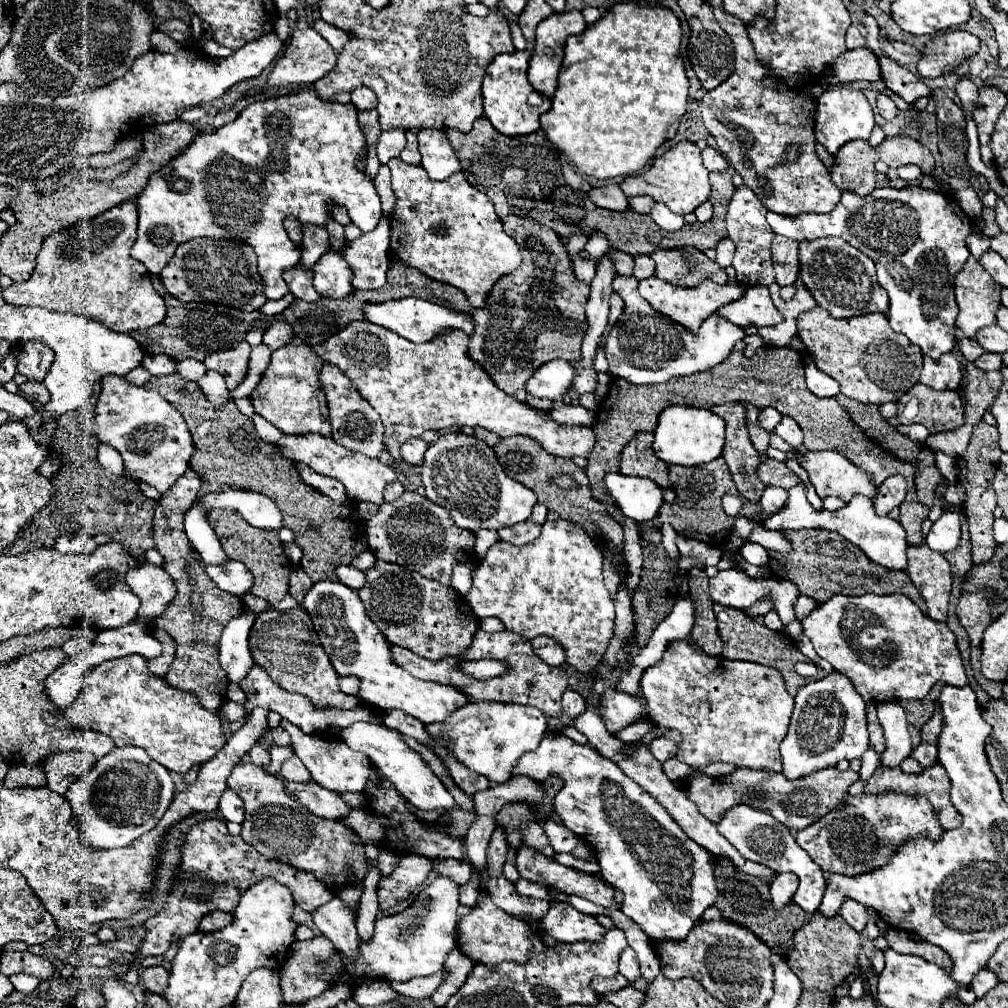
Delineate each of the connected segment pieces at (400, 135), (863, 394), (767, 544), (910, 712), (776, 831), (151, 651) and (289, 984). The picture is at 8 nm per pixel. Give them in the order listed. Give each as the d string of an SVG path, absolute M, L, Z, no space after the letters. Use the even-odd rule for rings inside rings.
M397 128L391 132L383 132L377 142L377 156L381 164L387 164L391 158L397 158L405 148L405 130Z
M815 306L797 318L797 330L817 368L835 378L847 398L881 406L885 402L897 402L919 382L923 364L921 348L909 342L907 336L893 332L887 316L881 312L835 320L829 312Z
M758 524L751 532L749 542L757 542L761 544L763 548L771 548L771 550L777 550L777 552L789 552L791 550L791 544L787 538L781 536L781 532L777 530L767 530Z
M933 688L933 692L929 692L923 700L899 700L899 704L903 706L905 714L907 714L907 722L915 728L923 728L923 724L933 716L935 712L935 700L937 700L939 690Z
M739 804L735 808L731 808L723 820L719 822L719 832L721 836L725 836L739 852L743 858L759 862L767 868L771 868L773 872L793 872L799 876L799 888L797 894L793 896L793 902L797 906L801 906L805 912L815 912L821 896L825 892L825 878L823 878L823 870L811 860L811 856L805 854L803 848L799 848L799 844L795 842L795 838L791 836L791 830L787 826L783 826L781 822L777 822L771 814L755 810L751 806Z
M133 620L133 624L125 624L115 630L99 632L97 642L89 648L89 668L111 660L121 658L129 654L141 654L145 658L155 658L161 654L161 644L151 636L151 630L145 628L139 620Z
M325 936L291 944L281 974L285 1004L303 1004L329 988L325 972L321 972L319 966L329 960L331 952L335 952L335 948Z

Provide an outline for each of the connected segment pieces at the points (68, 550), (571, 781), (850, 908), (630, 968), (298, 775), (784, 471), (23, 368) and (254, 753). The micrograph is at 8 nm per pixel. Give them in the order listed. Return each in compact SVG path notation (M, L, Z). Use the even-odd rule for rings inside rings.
M61 536L57 538L55 548L65 554L81 554L81 552L93 552L97 544L91 536Z
M545 732L537 750L521 756L515 764L513 772L527 774L535 780L541 780L549 774L559 776L565 786L557 792L553 802L553 812L561 818L561 822L579 834L595 852L601 864L601 878L607 878L609 884L623 890L625 896L625 914L631 916L633 922L649 936L653 942L661 940L685 940L689 930L703 920L721 920L721 912L713 906L717 898L715 876L711 854L701 850L699 844L693 844L689 836L673 822L667 810L637 782L623 774L623 770L606 759L590 745L581 745L563 734ZM529 758L529 766L523 768L523 762Z
M845 900L843 906L841 906L841 916L845 918L845 922L855 928L857 932L863 932L867 922L869 922L869 914L867 914L867 908L857 904L855 900Z
M629 946L621 952L621 958L619 958L619 972L621 972L623 976L627 976L629 982L633 982L633 980L637 980L637 978L641 976L637 954L635 954L633 948L629 948Z
M295 754L281 764L281 776L285 780L293 780L293 782L309 782L311 780L307 768L303 768L303 762Z
M765 458L759 468L757 468L757 476L763 484L767 486L779 486L785 490L791 490L793 486L797 486L801 480L797 478L797 474L793 474L783 462Z
M41 342L17 344L11 348L17 358L17 370L33 382L43 382L45 374L53 364L53 350Z
M255 744L251 750L249 750L249 758L255 766L261 766L265 768L269 762L271 762L271 756L269 756L269 750L265 750L261 744Z

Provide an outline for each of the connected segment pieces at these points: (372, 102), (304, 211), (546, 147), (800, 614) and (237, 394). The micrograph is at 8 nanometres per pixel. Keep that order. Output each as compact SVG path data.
M355 88L351 92L351 102L359 108L359 110L371 110L377 108L377 96L371 88Z
M311 88L299 94L281 98L267 98L249 104L231 124L213 134L197 134L193 144L181 152L171 164L163 166L149 178L145 190L137 196L139 230L131 248L131 256L139 260L151 274L159 274L173 258L175 248L191 238L243 238L255 248L259 258L259 274L265 284L265 296L281 300L289 290L283 272L295 266L301 258L297 244L293 244L283 228L287 216L299 218L303 224L327 222L327 200L345 206L353 224L363 232L375 230L381 218L381 200L373 182L355 168L359 154L365 148L365 136L357 124L357 108L353 104L329 104L319 100Z
M485 116L475 120L473 130L463 134L455 128L447 130L449 142L453 150L459 154L461 160L461 172L465 178L481 192L485 192L493 204L499 218L505 218L509 214L517 214L523 218L531 218L541 226L551 228L559 238L571 238L577 232L583 232L587 238L593 232L603 232L609 240L609 246L621 252L627 252L631 256L637 254L651 254L655 250L667 250L667 248L681 248L681 246L693 246L699 250L715 248L719 240L727 236L725 230L725 214L729 200L735 192L735 186L731 182L731 174L725 172L711 172L711 196L713 202L713 218L705 224L685 224L677 232L665 232L661 230L649 214L639 214L631 208L623 212L605 210L591 202L587 192L573 190L561 172L561 160L559 150L545 140L541 132L511 138L501 132L497 132Z
M801 594L801 596L795 600L795 604L793 604L797 620L807 618L807 616L809 616L809 612L811 612L815 606L817 606L817 602L815 602L813 598L809 598L809 596L803 596L803 594Z
M259 344L253 348L251 352L251 358L249 358L249 372L247 372L247 380L235 390L231 392L231 398L247 398L253 388L259 384L265 368L269 366L269 360L271 360L271 354L273 350L269 350L265 344Z

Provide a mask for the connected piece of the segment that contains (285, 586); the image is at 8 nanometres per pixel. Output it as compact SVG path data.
M221 508L209 510L207 520L215 528L219 540L231 542L231 560L243 562L251 570L251 574L255 576L255 584L253 584L251 594L263 598L269 604L283 600L285 594L289 592L291 566L289 566L287 556L283 554L279 534L273 532L273 530L253 528L247 520L243 520L243 516L239 512L229 512L229 510L221 510Z

